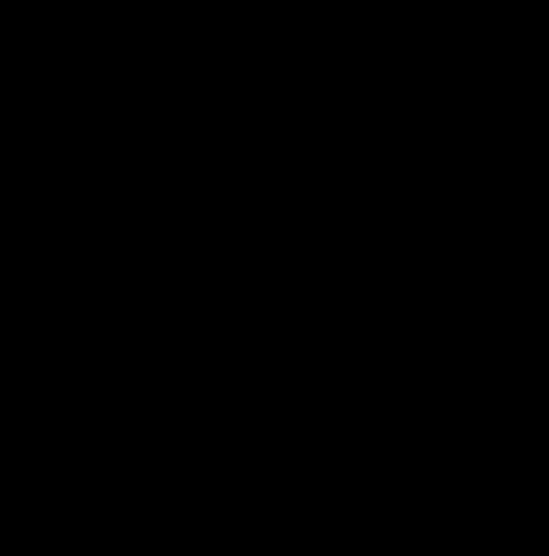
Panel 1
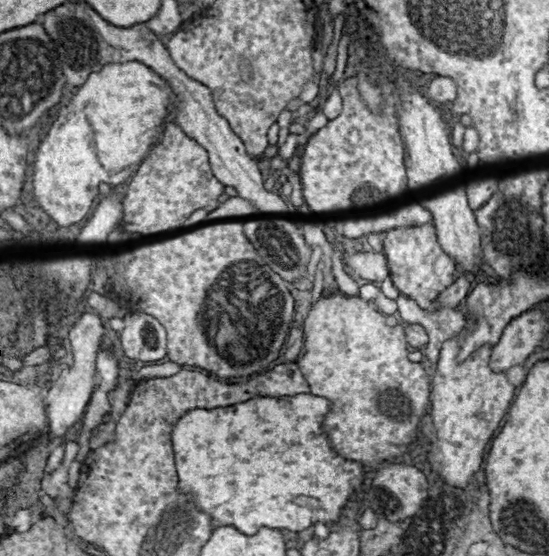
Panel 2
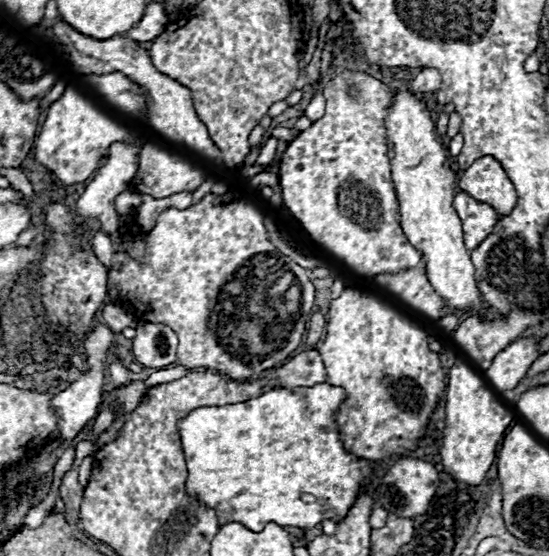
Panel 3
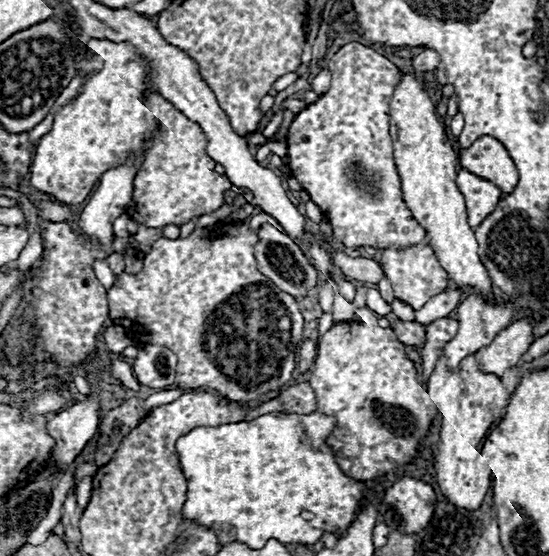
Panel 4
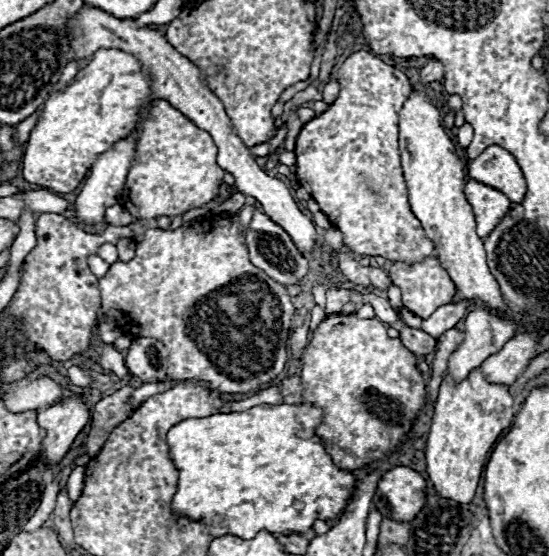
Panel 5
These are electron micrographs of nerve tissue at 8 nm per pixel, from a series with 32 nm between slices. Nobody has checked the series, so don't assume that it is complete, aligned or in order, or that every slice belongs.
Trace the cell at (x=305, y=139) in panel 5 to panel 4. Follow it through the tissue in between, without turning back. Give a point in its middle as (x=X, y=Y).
(x=340, y=150)

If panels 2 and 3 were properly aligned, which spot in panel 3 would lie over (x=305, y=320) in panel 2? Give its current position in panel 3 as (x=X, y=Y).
(x=326, y=306)

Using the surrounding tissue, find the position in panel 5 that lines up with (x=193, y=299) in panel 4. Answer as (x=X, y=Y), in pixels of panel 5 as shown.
(x=185, y=289)

